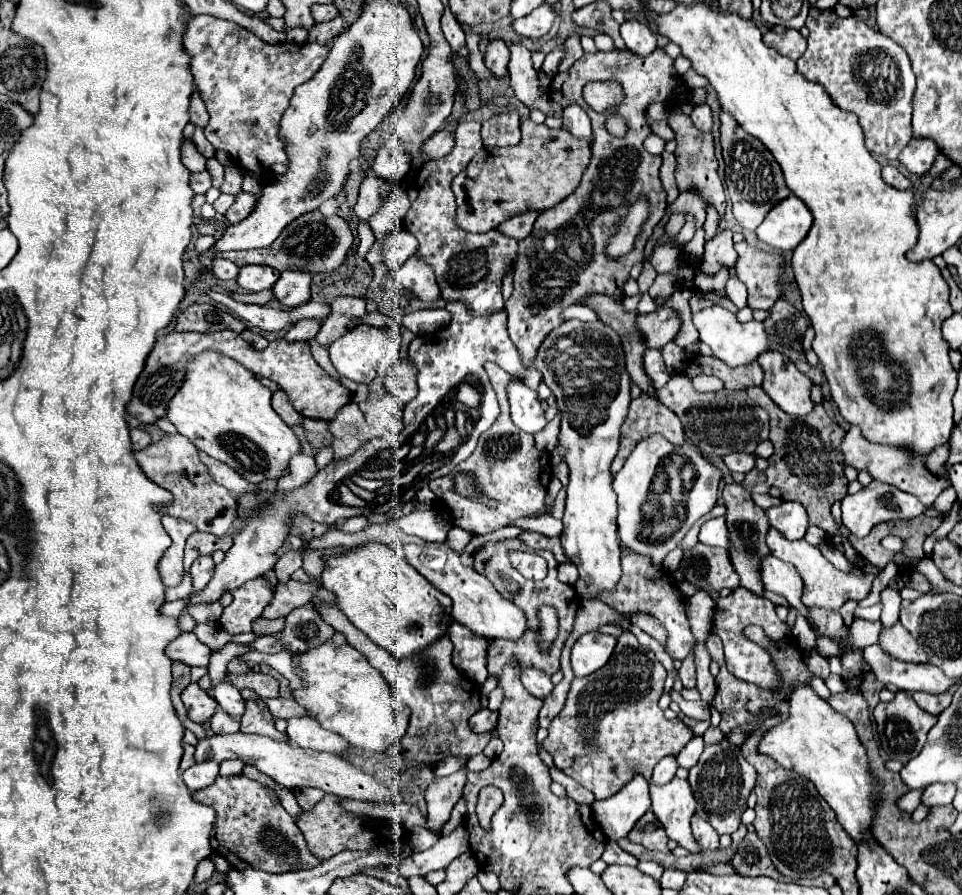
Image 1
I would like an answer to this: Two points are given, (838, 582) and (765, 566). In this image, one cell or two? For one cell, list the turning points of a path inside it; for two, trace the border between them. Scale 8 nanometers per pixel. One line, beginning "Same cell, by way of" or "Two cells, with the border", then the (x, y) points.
Two cells, with the border (770, 554), (786, 563), (791, 563), (798, 570), (800, 577), (803, 579), (803, 595), (801, 600), (806, 606)

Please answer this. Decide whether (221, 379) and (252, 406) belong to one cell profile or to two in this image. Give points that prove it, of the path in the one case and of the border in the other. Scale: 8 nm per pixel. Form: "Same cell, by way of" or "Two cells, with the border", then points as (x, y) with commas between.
Same cell, by way of (233, 389)

